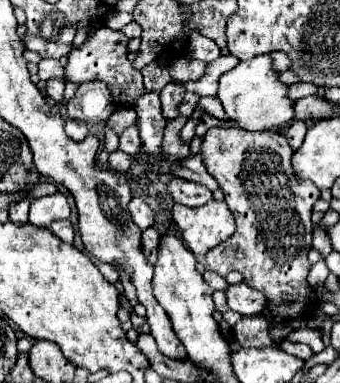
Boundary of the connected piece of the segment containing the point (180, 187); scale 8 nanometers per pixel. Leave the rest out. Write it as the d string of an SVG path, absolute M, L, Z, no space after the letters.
M174 177L168 185L168 191L176 203L182 203L186 207L200 207L212 199L212 193L206 187L182 177Z

